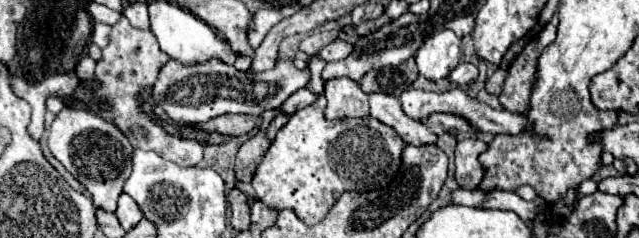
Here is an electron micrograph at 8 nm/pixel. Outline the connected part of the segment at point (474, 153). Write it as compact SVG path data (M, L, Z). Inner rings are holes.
M477 138L461 140L455 148L455 180L463 190L473 190L483 180L483 166L479 166L479 154L487 150L487 144Z

